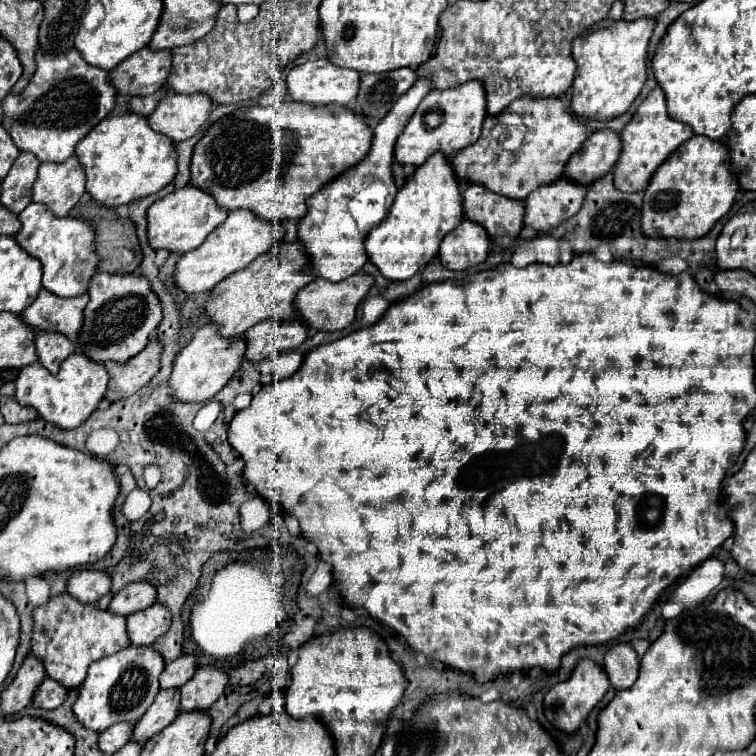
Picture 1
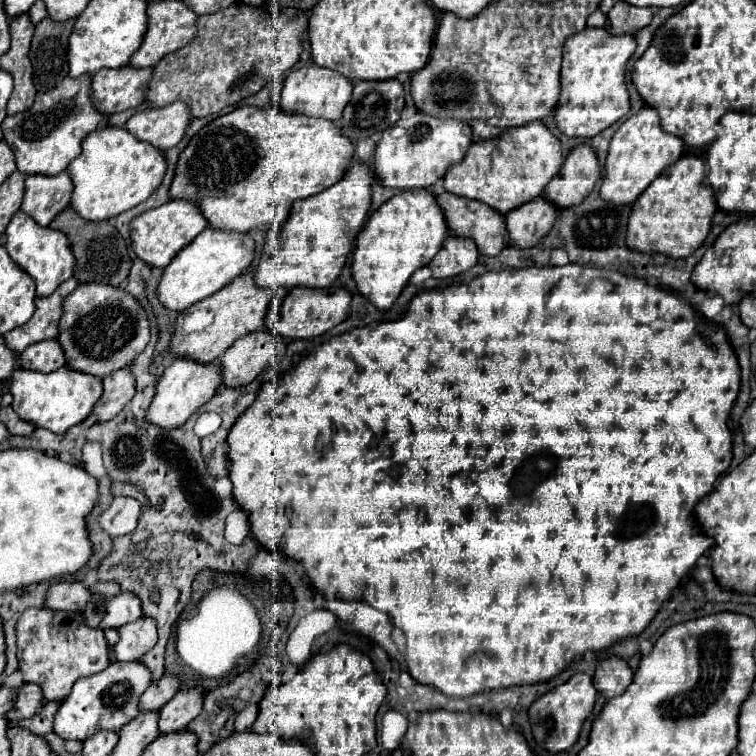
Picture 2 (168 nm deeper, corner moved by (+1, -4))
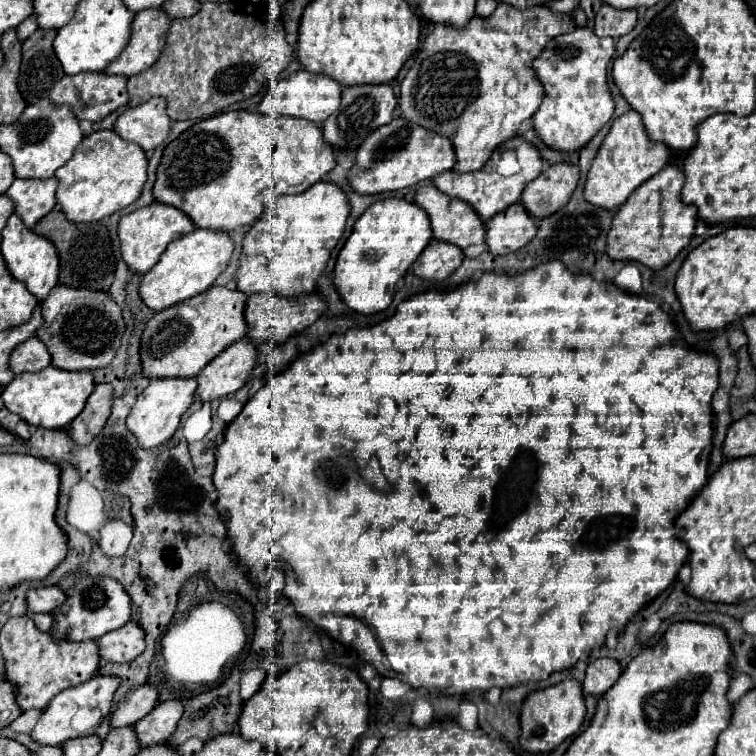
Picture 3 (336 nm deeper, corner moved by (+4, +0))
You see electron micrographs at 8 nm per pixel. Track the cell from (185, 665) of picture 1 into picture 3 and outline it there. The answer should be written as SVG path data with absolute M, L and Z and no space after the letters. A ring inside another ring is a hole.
M142 684L140 688L128 692L120 702L116 712L112 714L112 728L118 726L130 726L136 724L140 718L144 718L152 708L158 704L158 690L152 684Z

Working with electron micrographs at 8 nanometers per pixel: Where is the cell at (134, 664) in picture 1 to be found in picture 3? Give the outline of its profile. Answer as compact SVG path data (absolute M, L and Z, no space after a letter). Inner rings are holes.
M94 676L88 682L82 682L80 686L60 692L56 698L52 698L48 708L42 712L38 724L32 730L32 738L40 744L58 746L58 744L66 742L68 738L94 734L96 728L102 724L102 720L106 720L112 714L112 700L114 700L114 694L118 688L120 688L120 678Z

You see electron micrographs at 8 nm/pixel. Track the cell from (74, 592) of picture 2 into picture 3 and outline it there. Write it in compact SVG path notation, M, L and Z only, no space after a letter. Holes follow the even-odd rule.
M42 586L28 590L28 610L30 612L52 612L66 602L66 594L58 586Z

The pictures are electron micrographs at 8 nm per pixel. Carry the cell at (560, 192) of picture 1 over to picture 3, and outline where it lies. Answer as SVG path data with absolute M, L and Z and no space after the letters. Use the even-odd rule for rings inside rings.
M522 202L490 218L486 230L486 244L492 254L510 254L526 246L538 230L538 220L528 214Z

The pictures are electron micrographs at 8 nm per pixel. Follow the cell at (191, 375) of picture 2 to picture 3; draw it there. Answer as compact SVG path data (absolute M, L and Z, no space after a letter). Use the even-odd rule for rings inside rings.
M152 378L150 380L148 388L138 396L138 400L126 420L128 430L132 430L132 434L136 434L140 446L154 448L154 446L166 442L168 438L172 438L172 434L178 430L180 416L194 402L196 386L198 386L196 378Z

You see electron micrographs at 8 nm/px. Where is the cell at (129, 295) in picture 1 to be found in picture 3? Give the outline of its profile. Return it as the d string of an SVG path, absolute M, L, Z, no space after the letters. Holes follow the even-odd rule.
M58 284L42 302L42 316L44 324L36 336L48 346L52 364L62 370L96 370L108 366L122 344L122 334L126 332L122 308L108 292L98 290L68 288Z

